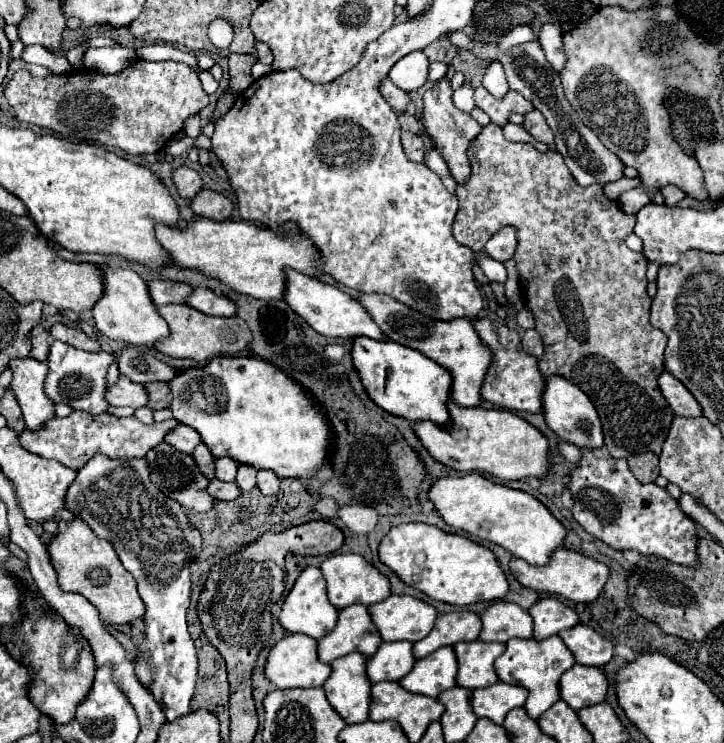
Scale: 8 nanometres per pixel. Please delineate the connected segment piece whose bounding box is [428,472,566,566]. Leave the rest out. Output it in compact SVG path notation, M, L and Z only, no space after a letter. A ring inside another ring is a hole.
M478 472L436 480L428 490L428 500L434 504L436 512L448 526L498 544L512 556L522 558L530 564L544 566L550 560L550 554L562 544L566 536L564 526L534 496L496 484Z

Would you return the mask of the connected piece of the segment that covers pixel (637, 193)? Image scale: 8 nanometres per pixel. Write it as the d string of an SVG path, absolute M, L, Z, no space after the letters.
M634 188L630 192L624 192L618 202L620 202L620 208L624 212L636 214L642 206L646 206L650 202L650 196L648 196L648 192L644 188Z

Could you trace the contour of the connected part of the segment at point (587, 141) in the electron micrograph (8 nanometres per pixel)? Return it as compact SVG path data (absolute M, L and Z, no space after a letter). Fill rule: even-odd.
M448 32L446 34L450 44L456 48L464 48L472 54L476 54L478 58L486 60L486 64L490 62L500 62L504 66L506 72L506 80L510 84L510 90L520 92L526 100L532 102L532 106L536 110L542 112L542 116L546 118L548 126L554 132L554 146L556 150L564 156L572 176L576 178L576 182L580 186L590 186L590 184L610 184L614 180L620 180L622 174L622 162L620 158L616 158L616 154L612 154L602 142L600 138L596 138L596 134L584 124L580 122L580 118L576 118L576 112L572 110L572 106L568 104L564 90L562 90L562 82L560 76L554 72L552 64L546 60L542 48L538 42L526 42L526 44L518 44L506 52L500 52L496 48L496 44L474 44L474 40L464 34L464 32Z

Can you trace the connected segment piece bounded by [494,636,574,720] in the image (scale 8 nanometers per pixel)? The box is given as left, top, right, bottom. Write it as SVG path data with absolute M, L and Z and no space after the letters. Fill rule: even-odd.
M550 636L546 640L508 640L506 642L506 652L494 662L496 674L502 682L506 684L518 684L522 688L528 690L528 698L524 702L524 710L530 718L540 718L554 702L560 700L560 692L558 692L558 682L562 672L566 672L570 666L574 664L572 652L564 646L564 642L560 642L558 636Z

